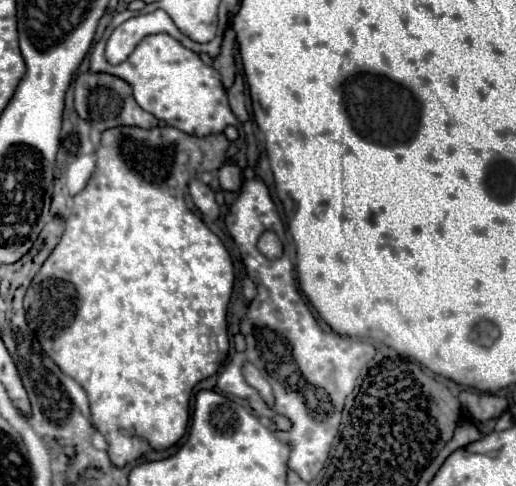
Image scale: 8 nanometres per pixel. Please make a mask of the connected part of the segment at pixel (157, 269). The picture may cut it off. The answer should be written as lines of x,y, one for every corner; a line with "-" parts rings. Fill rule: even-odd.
117,126
117,128
105,130
101,134
101,146
95,152
97,154
95,174
91,176
87,188
73,198
73,212
67,218
65,234
63,234
61,242
57,244
57,248
51,252
51,256
45,260
41,270
35,274
31,286
25,294
25,316
27,316
29,328
35,332
45,354
61,368
61,372
71,376
87,392
89,404
91,404
93,426
109,442
109,458
117,468
123,468
125,464
129,464
129,462
137,460
141,454
145,454
147,444
153,450
167,450
169,446
173,446
181,440
181,436
188,429
191,392
193,392
195,384
213,376
229,352
225,314
227,314
227,304
231,299
233,278
235,278
233,262
231,262
231,256
225,250
223,242
203,224
201,218
197,218
185,206
185,200
183,200
183,192
185,192
185,186
191,180
191,176
195,172
205,172
205,170
213,170
213,168
217,170
225,162
227,146
229,146
229,140
223,134
211,134
211,136
199,138
199,136
189,136
189,134
179,132
177,128
169,128
169,126
139,132
139,140
137,140
137,128
133,128
133,126

